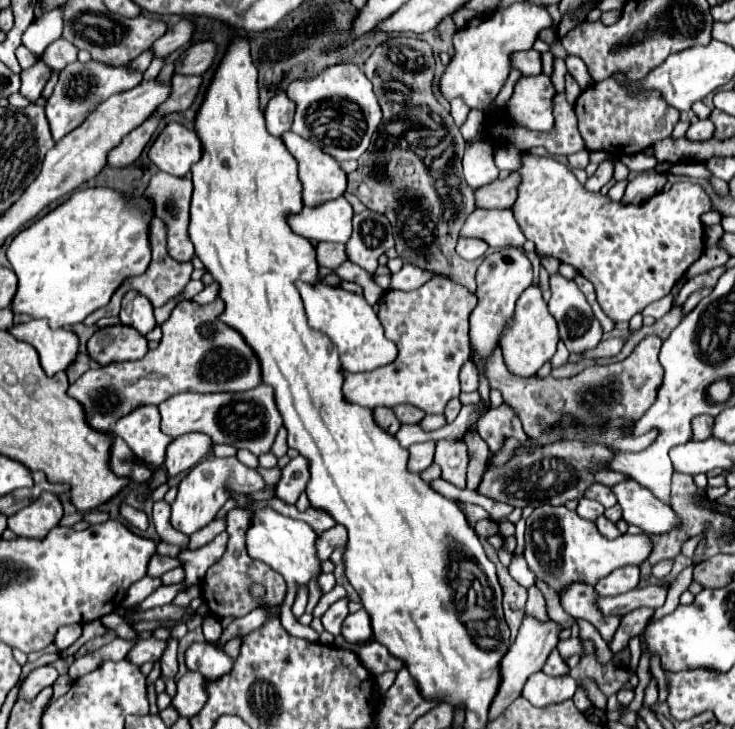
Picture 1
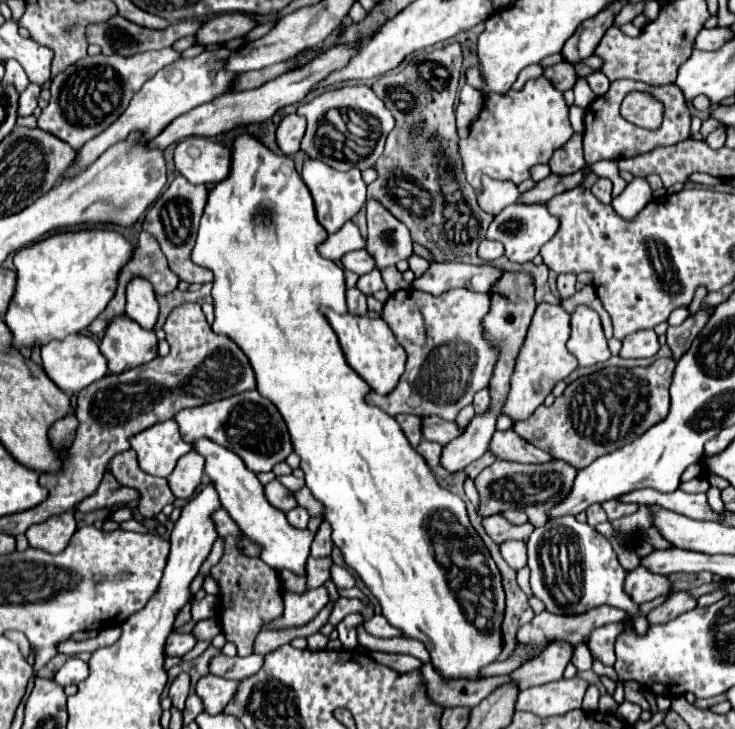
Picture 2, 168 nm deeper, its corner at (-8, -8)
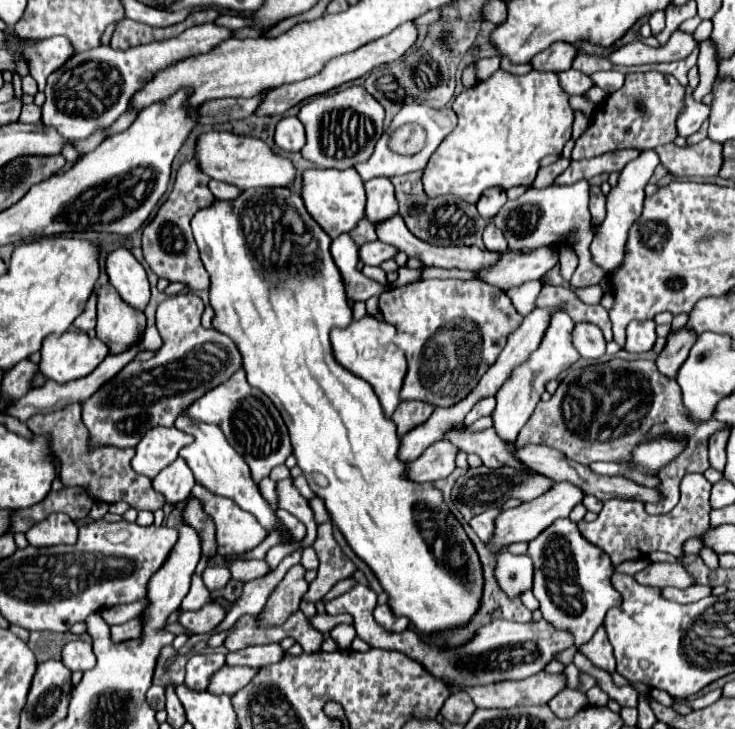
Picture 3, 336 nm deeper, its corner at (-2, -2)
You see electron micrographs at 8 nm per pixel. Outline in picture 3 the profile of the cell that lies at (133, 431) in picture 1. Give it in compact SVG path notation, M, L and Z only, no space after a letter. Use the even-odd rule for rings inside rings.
M152 428L136 446L132 468L138 474L154 478L162 468L178 458L178 452L192 442L192 436L172 428Z

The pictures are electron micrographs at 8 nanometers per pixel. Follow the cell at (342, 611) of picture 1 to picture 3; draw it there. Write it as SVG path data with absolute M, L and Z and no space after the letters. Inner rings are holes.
M338 624L338 626L330 632L330 636L332 636L334 642L338 644L338 648L350 648L352 640L356 638L356 630L354 630L354 626L350 626L350 624Z

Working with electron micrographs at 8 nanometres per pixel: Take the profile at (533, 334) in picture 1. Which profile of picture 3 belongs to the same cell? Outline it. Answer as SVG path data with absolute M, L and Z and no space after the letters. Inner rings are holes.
M556 312L544 334L544 342L540 344L540 348L532 352L532 356L522 366L518 366L512 378L498 390L496 394L498 404L496 404L496 410L492 412L492 420L494 420L496 434L506 444L514 444L518 432L528 422L536 404L540 402L540 394L544 392L546 382L550 378L556 378L560 372L564 372L566 368L570 368L574 362L580 360L580 354L572 344L572 330L574 330L574 320L566 312Z

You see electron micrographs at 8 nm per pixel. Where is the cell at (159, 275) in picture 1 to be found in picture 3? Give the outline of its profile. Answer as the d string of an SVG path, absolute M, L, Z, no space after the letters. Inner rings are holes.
M90 296L90 298L88 298L86 308L84 308L84 312L74 320L74 326L76 326L78 330L84 330L84 332L88 332L88 330L92 330L92 328L96 326L96 296Z

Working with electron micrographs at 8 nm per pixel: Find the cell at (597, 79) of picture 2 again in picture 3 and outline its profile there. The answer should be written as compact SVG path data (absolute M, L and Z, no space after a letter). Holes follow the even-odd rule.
M596 72L596 74L592 74L592 80L596 82L598 88L606 90L608 94L612 94L620 86L624 86L624 74L620 74L620 72Z

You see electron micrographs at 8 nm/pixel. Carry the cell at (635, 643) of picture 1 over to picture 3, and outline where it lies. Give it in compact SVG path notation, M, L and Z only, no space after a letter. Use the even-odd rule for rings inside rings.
M560 518L548 526L548 530L540 532L540 536L528 544L528 554L534 560L534 596L540 602L544 620L556 630L570 632L576 648L590 642L602 626L606 612L622 602L610 582L614 568L608 554L592 546L570 518Z

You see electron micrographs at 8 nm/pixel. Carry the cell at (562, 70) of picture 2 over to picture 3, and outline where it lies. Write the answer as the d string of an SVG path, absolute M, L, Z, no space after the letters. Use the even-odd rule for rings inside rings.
M566 70L566 72L558 72L558 78L560 78L560 84L562 88L568 92L568 94L578 94L578 96L584 96L592 86L592 78L582 74L580 70Z

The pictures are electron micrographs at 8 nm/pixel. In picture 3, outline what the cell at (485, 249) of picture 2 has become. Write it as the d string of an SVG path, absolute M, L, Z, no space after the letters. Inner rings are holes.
M492 222L484 228L484 246L486 246L486 250L494 250L494 252L508 250L508 242L504 238L504 232L500 228L496 228Z

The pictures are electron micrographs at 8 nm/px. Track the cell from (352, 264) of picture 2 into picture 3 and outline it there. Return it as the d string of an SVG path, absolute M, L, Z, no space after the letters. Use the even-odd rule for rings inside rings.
M380 240L360 246L360 258L364 260L364 264L370 264L370 266L380 266L382 262L392 260L396 254L398 254L398 250L394 246L388 246Z

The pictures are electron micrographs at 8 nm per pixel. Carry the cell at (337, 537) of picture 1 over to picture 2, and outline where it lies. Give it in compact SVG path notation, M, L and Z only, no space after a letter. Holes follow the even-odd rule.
M324 556L324 558L310 558L308 560L308 588L318 588L322 586L328 578L330 578L330 566L332 566L332 558Z

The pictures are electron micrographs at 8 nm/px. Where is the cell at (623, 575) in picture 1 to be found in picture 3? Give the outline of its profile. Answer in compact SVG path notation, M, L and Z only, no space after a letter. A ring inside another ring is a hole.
M652 562L634 578L644 586L656 586L656 588L666 588L666 586L688 588L694 584L694 576L684 568L682 562L676 562L676 564Z

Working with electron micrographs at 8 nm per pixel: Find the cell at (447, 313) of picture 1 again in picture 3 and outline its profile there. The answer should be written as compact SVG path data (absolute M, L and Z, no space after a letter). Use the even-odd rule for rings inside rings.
M418 280L406 286L390 288L380 296L380 312L388 324L396 328L396 346L408 358L408 374L400 396L404 400L424 400L434 406L452 406L468 396L484 372L496 362L504 342L522 322L506 292L482 280Z

